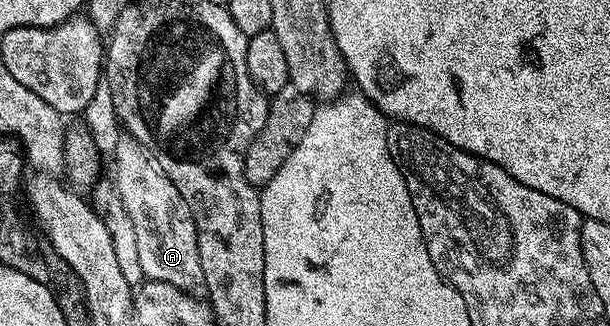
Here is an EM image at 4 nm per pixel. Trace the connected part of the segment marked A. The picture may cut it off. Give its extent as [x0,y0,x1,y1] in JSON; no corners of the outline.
[114,136,203,291]

